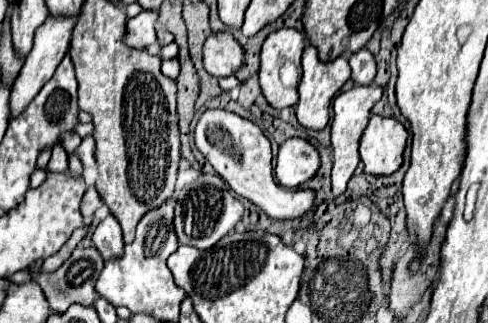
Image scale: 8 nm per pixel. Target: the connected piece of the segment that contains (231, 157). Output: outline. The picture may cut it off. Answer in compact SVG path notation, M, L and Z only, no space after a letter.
M207 109L195 127L195 145L213 165L213 169L227 181L227 185L239 195L255 203L269 217L287 221L307 215L315 205L313 189L285 189L275 183L271 165L271 143L263 131L249 119L239 117L227 109Z

